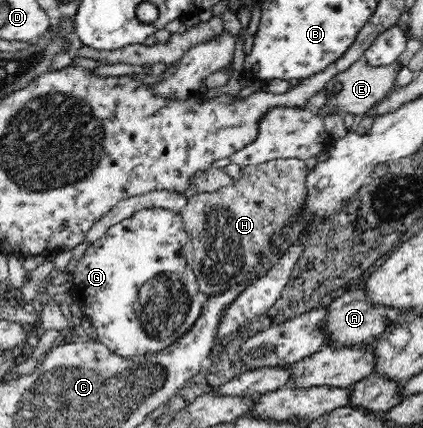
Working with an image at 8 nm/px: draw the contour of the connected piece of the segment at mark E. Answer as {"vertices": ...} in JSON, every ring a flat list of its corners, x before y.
{"vertices":[[366,58,355,62,349,70,345,70,343,74,337,74,335,78,331,79,326,86,327,97,326,105,331,107,333,111,329,114,339,114,345,116,351,114,357,116,358,114,367,115,371,113,376,105,387,96,387,92,395,88,398,73,400,72,400,64,391,64,391,66,381,66,381,68,372,68,366,62]]}

